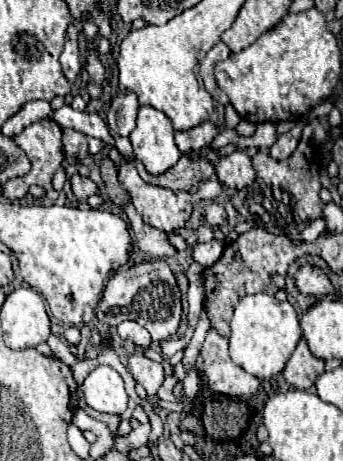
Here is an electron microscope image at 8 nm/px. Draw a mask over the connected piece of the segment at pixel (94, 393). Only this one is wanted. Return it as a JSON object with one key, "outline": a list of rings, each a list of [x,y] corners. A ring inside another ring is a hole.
{"outline":[[[97,366],[81,384],[81,392],[85,402],[97,412],[121,414],[127,408],[123,378],[111,366]]]}

